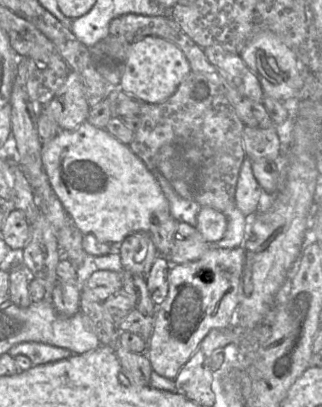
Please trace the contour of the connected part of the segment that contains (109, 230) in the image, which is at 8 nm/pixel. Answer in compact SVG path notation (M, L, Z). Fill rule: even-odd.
M87 121L83 122L75 129L62 130L54 139L43 143L41 157L49 182L67 213L72 217L76 226L83 234L93 234L99 241L109 244L121 244L124 239L135 232L150 232L152 213L155 211L170 211L169 202L157 179L155 178L153 172L146 167L144 162L130 149L128 145L121 143L106 129L97 128Z

